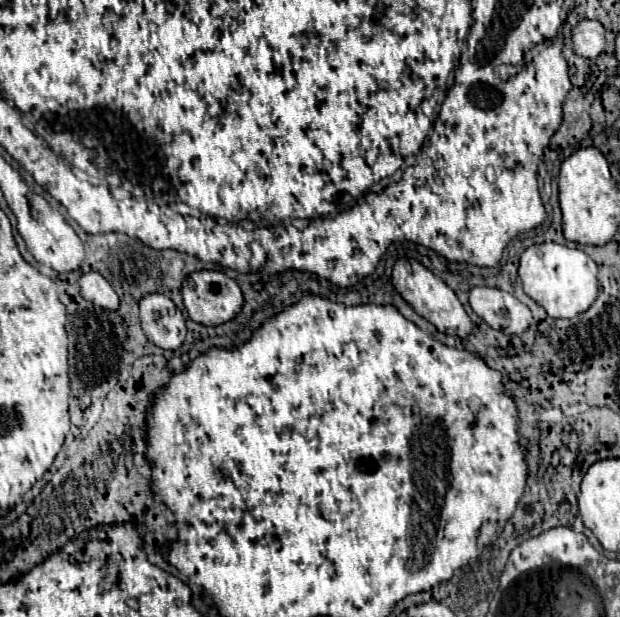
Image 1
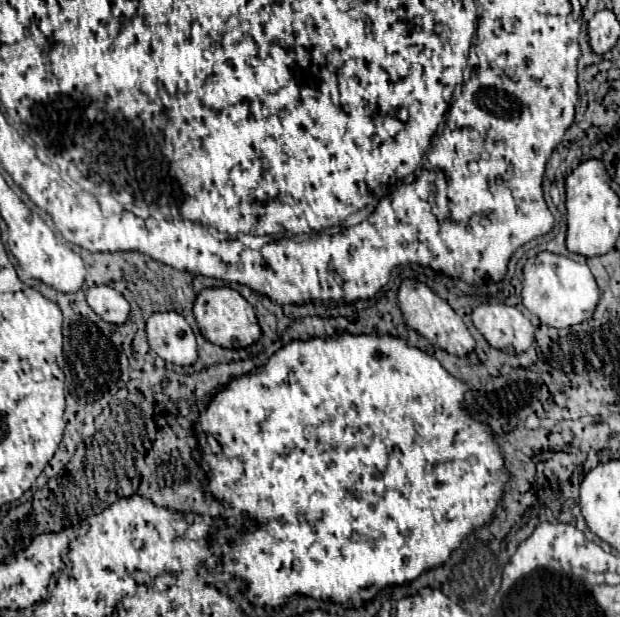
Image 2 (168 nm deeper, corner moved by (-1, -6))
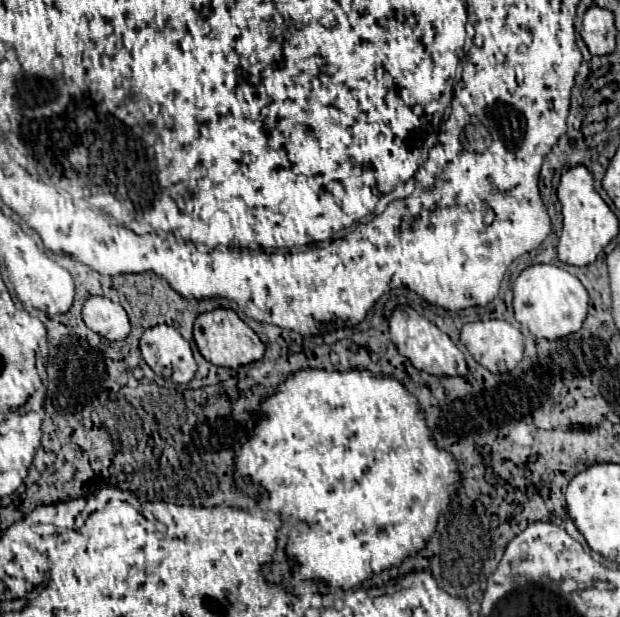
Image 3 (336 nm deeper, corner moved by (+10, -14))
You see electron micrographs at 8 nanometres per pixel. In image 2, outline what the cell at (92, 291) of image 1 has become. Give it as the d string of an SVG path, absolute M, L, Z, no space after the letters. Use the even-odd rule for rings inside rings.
M97 285L87 291L89 307L107 323L123 325L129 319L129 303L127 299L107 285Z

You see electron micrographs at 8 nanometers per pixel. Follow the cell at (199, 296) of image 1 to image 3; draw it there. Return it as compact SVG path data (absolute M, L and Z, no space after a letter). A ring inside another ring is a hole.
M224 307L198 315L198 319L194 321L194 341L204 359L220 367L234 369L240 365L248 365L264 355L264 343L258 339L258 335L232 309Z

